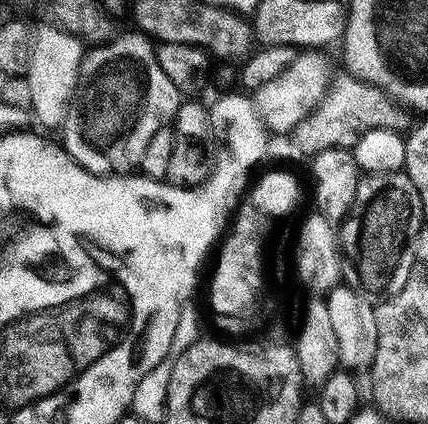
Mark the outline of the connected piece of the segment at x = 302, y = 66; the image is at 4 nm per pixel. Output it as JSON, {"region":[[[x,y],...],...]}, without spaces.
{"region":[[[311,50],[296,58],[293,66],[289,66],[289,70],[281,74],[281,78],[273,78],[273,82],[261,86],[254,93],[253,99],[272,133],[293,134],[321,106],[332,83],[330,58],[322,51]]]}

